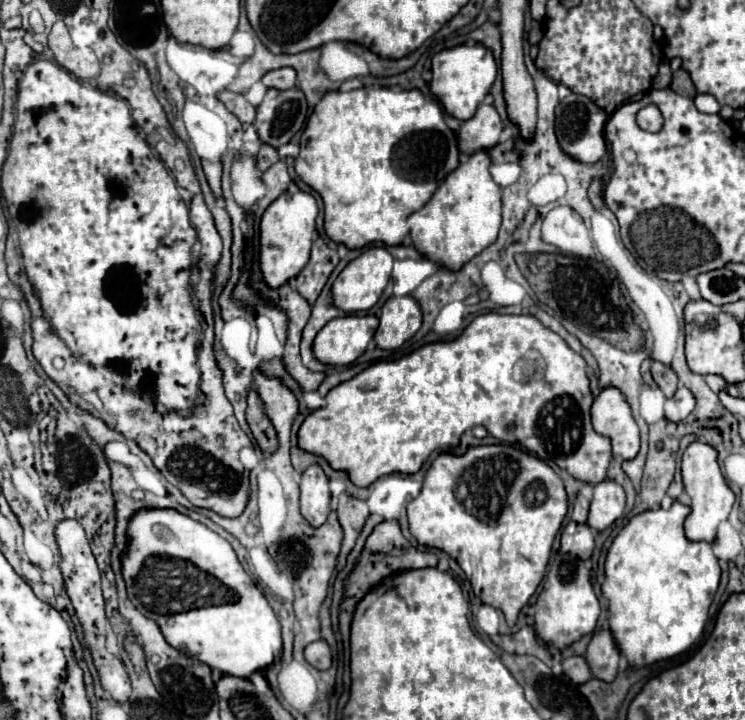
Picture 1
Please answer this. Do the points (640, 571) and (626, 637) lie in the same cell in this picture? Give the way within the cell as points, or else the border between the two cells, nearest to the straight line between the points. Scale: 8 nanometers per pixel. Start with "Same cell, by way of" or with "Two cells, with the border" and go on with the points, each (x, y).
Same cell, by way of (633, 637)

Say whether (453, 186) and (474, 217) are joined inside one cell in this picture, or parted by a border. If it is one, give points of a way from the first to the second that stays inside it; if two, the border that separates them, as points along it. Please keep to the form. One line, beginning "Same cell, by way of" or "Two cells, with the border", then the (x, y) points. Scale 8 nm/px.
Same cell, by way of (462, 202)

